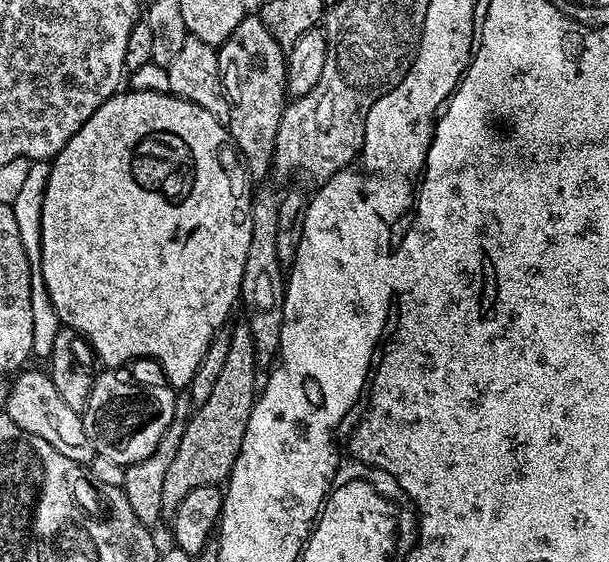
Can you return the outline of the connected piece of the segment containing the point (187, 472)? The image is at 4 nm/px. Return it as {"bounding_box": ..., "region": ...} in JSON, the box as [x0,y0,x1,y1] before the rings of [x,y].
{"bounding_box":[161,322,257,513],"region":[[[239,322],[239,325],[232,327],[230,331],[231,345],[229,354],[226,355],[225,367],[217,377],[217,383],[213,385],[209,398],[205,398],[205,402],[191,413],[177,456],[165,473],[161,499],[164,513],[175,512],[181,498],[185,498],[189,490],[197,490],[197,486],[222,485],[237,462],[241,438],[245,434],[245,426],[249,426],[249,414],[253,410],[257,395],[257,357],[251,331],[245,322]]]}

